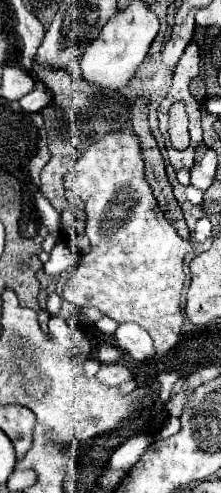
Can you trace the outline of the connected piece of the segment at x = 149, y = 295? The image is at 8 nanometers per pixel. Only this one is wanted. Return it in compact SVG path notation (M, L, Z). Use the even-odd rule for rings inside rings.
M130 128L112 132L92 144L80 156L74 176L78 186L82 186L80 198L86 210L86 236L90 238L92 248L82 256L74 276L66 282L64 298L76 308L94 306L116 322L140 324L154 340L156 358L162 358L178 342L182 324L186 320L180 308L180 294L184 286L184 258L186 254L194 252L192 242L182 240L160 212L156 198L152 196L152 190L144 178L140 140Z

